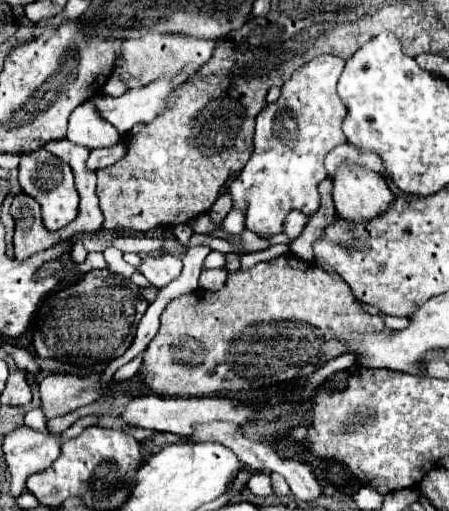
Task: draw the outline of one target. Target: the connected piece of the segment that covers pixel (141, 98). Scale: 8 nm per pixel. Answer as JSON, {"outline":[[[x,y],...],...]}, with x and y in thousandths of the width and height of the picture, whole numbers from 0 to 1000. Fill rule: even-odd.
{"outline":[[[367,153],[305,176],[283,176],[261,192],[212,188],[207,204],[234,239],[252,243],[265,262],[278,262],[310,239],[336,239],[336,231],[363,215],[363,200],[385,176],[390,172],[381,168],[381,153]]]}

